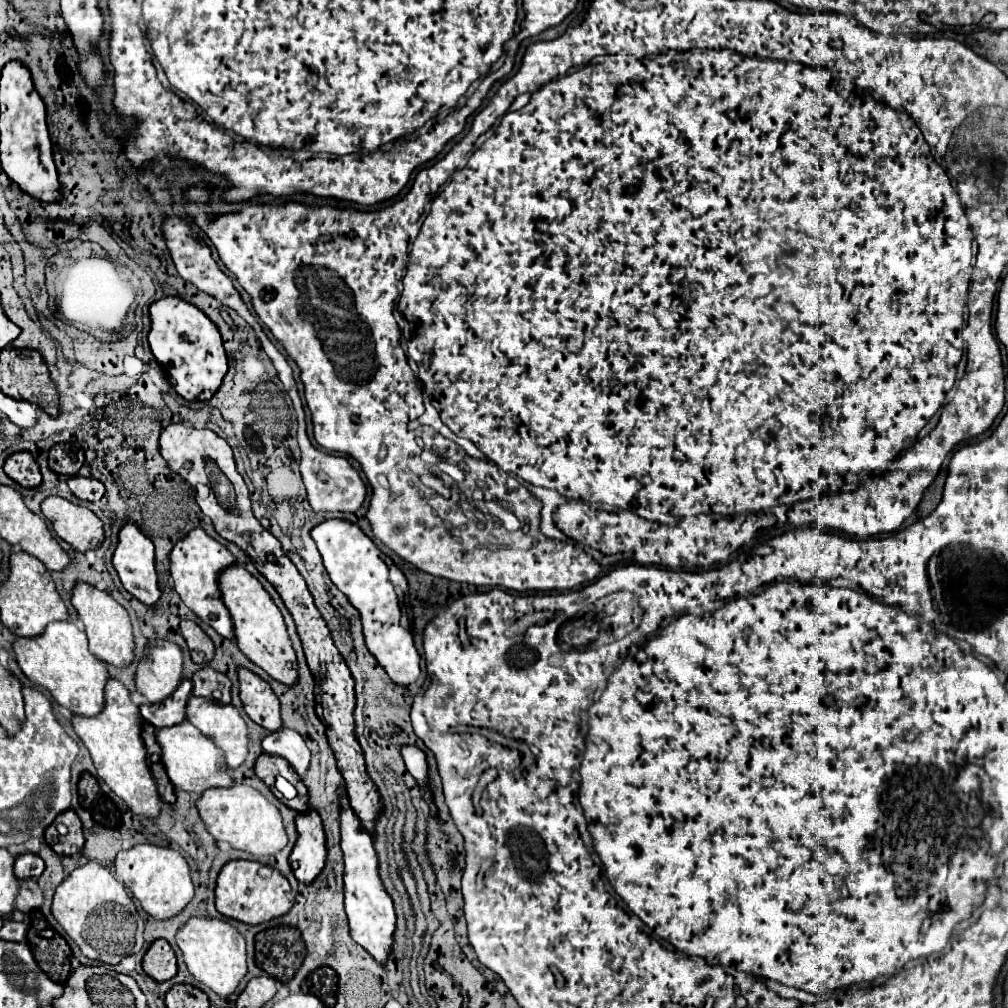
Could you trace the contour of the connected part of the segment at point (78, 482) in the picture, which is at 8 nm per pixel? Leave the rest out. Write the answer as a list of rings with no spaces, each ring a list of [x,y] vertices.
[[[72,476],[72,478],[68,478],[68,486],[70,486],[70,490],[72,490],[74,496],[78,496],[80,500],[88,500],[88,502],[100,500],[102,494],[104,494],[102,482],[94,480],[94,478]]]

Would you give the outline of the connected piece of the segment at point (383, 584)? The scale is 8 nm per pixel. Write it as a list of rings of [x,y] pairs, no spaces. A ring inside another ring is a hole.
[[[340,518],[324,520],[320,526],[312,528],[312,540],[324,558],[324,566],[332,582],[360,612],[366,648],[376,656],[378,664],[386,670],[394,684],[414,684],[420,678],[420,654],[414,644],[412,624],[404,624],[404,614],[396,596],[398,592],[408,592],[404,572],[354,522]]]

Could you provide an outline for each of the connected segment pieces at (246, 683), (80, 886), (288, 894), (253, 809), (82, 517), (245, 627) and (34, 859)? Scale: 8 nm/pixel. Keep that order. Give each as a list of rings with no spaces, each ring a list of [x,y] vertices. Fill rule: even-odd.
[[[238,668],[238,682],[244,712],[266,730],[278,730],[282,726],[280,702],[270,684],[248,668]]]
[[[86,862],[70,872],[54,892],[52,914],[78,944],[82,954],[92,960],[118,964],[124,956],[140,952],[144,944],[144,922],[136,912],[134,902],[128,898],[124,884],[98,862]]]
[[[230,860],[216,880],[216,910],[222,916],[240,920],[244,924],[260,924],[286,914],[294,904],[294,894],[288,880],[272,866],[252,860]]]
[[[250,786],[208,788],[204,794],[200,794],[196,808],[200,810],[200,818],[204,820],[210,834],[216,840],[228,842],[232,848],[250,852],[254,856],[268,856],[282,850],[288,842],[278,808]]]
[[[48,496],[42,502],[42,514],[52,522],[56,536],[66,540],[78,552],[98,548],[104,538],[102,522],[92,510],[72,504],[60,496]]]
[[[238,562],[232,564],[230,568],[224,568],[218,576],[218,586],[220,586],[220,594],[224,600],[224,606],[230,612],[232,618],[232,626],[234,626],[234,640],[238,644],[238,648],[262,670],[266,670],[274,680],[294,686],[296,678],[298,678],[298,670],[296,670],[296,652],[290,644],[290,638],[286,634],[286,624],[284,618],[280,614],[280,610],[276,608],[276,604],[272,602],[270,594],[262,588],[262,584]]]
[[[20,854],[16,856],[14,862],[14,874],[16,878],[32,878],[32,876],[40,876],[44,872],[44,860],[38,854]]]

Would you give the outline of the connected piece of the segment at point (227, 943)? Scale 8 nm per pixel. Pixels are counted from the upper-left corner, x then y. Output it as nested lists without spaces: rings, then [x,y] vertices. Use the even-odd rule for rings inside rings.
[[[206,916],[190,918],[178,928],[176,944],[182,950],[188,972],[220,996],[232,994],[246,974],[246,942],[240,932],[224,920]]]

